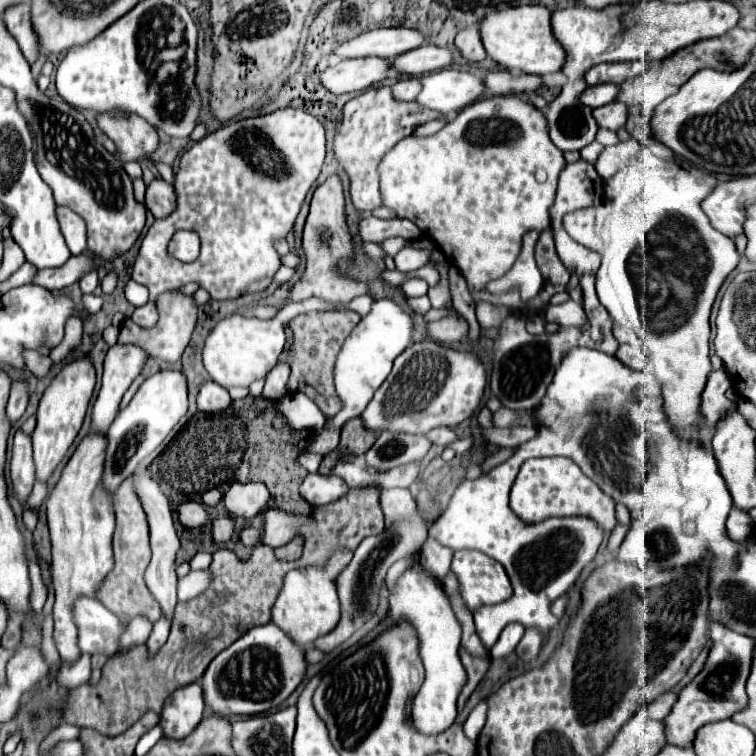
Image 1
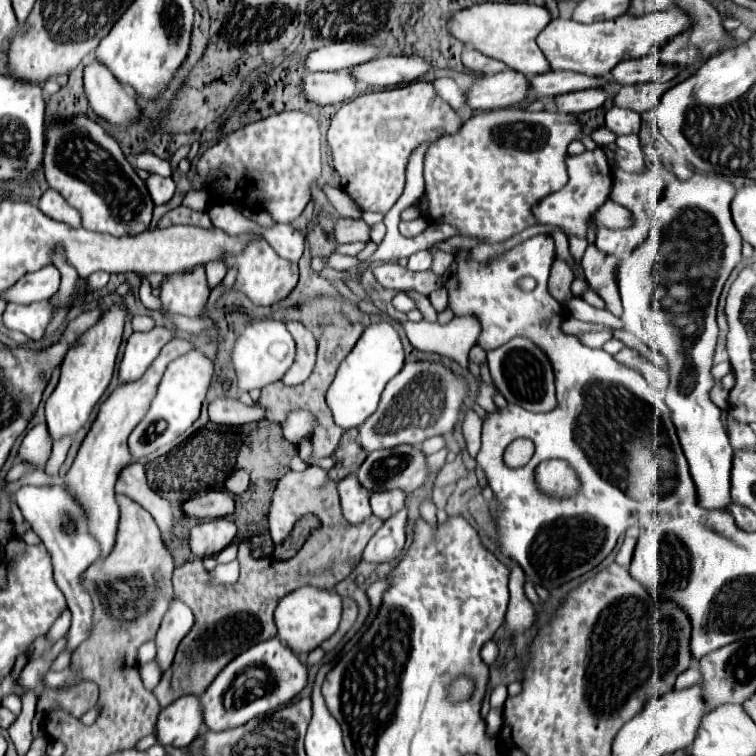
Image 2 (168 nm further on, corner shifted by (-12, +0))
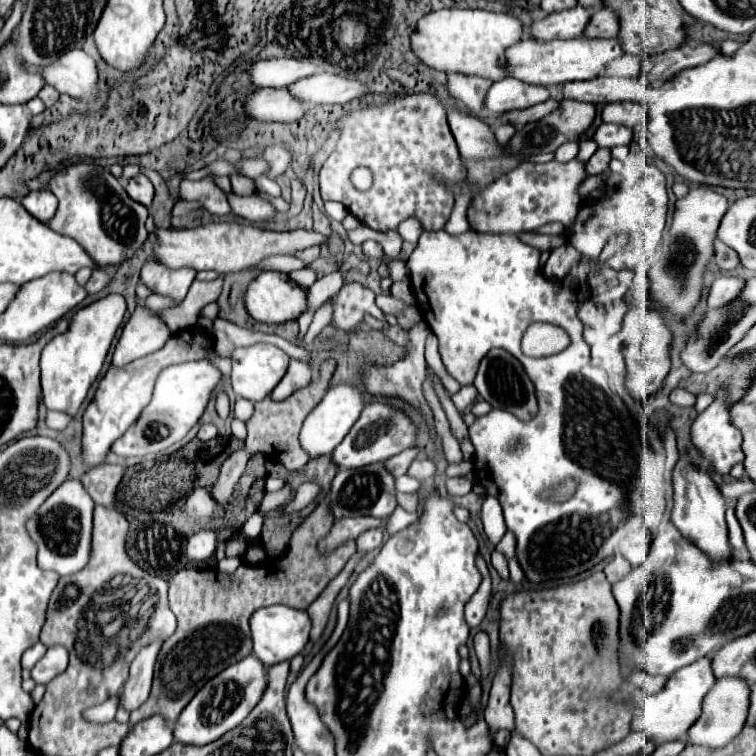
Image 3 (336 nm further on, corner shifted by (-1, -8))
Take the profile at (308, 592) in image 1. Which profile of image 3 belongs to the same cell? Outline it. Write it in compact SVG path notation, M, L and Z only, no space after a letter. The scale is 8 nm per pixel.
M271 605L271 607L257 609L251 615L249 625L251 625L251 639L253 639L253 655L267 667L281 661L289 661L297 653L301 653L311 631L307 613L285 605Z

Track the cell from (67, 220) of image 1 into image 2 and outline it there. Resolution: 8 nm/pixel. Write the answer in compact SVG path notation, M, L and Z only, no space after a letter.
M48 189L48 191L40 197L38 207L40 207L40 211L42 211L44 215L48 215L48 217L54 219L54 221L66 223L66 225L72 227L72 229L80 229L80 227L82 227L82 217L80 217L80 213L78 213L74 207L70 207L58 191L50 191L50 189Z

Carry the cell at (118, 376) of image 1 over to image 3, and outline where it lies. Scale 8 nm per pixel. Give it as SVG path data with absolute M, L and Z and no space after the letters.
M137 305L117 341L113 365L125 365L137 357L155 353L165 345L169 337L171 329L165 325L161 315L149 307Z

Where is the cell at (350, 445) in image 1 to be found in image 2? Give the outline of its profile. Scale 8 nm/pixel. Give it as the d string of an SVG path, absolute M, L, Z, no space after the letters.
M348 429L348 431L342 435L342 441L340 441L336 453L334 453L336 463L334 463L334 467L328 471L330 479L340 481L340 479L344 479L346 475L356 473L358 467L364 463L364 459L366 459L368 453L364 453L364 449L360 447L360 443L358 443L356 437L358 437L358 429Z

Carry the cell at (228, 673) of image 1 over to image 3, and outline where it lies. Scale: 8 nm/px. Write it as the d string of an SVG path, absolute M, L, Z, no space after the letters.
M253 655L221 671L221 675L213 677L181 711L173 727L173 739L183 745L205 745L237 727L237 723L241 723L241 719L249 715L249 711L261 697L261 691L265 689L265 671L267 667Z

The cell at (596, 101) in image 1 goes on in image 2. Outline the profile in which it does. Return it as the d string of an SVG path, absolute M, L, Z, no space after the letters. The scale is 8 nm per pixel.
M594 87L594 89L582 89L582 91L572 91L572 93L554 97L554 105L562 113L584 113L584 111L602 107L608 97L610 97L608 89Z

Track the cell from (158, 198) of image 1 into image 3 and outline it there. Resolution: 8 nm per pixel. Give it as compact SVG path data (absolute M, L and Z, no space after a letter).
M139 173L137 177L133 177L133 179L129 179L125 191L129 193L131 199L135 199L137 203L141 203L141 205L145 205L145 207L149 207L151 201L153 201L153 185L151 185L151 181L149 181L145 175L141 175L141 173Z

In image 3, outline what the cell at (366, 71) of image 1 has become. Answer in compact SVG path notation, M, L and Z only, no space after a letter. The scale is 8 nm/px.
M255 89L245 99L245 115L263 123L291 123L297 121L305 111L307 109L285 89Z

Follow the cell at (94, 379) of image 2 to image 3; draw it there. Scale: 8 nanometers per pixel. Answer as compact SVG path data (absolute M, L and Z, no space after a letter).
M107 295L83 309L79 309L71 323L69 329L55 339L43 349L41 353L41 387L43 387L43 403L47 409L53 411L65 411L69 415L75 415L81 403L87 397L87 391L91 383L97 379L105 355L111 347L111 341L123 321L123 315L127 311L127 303L121 295Z

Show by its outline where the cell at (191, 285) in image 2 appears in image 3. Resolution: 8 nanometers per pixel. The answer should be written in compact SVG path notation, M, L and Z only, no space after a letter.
M147 259L141 269L141 281L155 293L169 295L173 299L185 299L191 283L195 279L195 271L189 267L169 269L159 259Z

